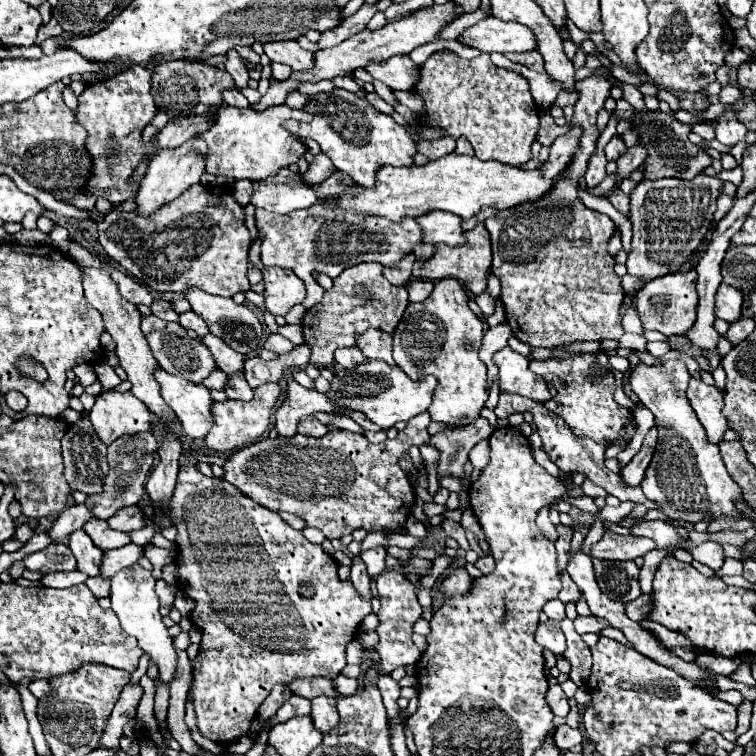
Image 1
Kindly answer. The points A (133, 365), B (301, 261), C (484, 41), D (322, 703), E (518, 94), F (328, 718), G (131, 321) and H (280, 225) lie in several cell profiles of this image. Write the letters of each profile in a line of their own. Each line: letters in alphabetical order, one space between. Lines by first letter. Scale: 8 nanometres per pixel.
A G
B H
C
D F
E

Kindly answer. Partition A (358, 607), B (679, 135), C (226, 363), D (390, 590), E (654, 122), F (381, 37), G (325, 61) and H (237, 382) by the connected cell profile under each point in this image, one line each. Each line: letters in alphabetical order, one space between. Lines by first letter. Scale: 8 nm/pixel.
A
B E
C
D
F G
H

